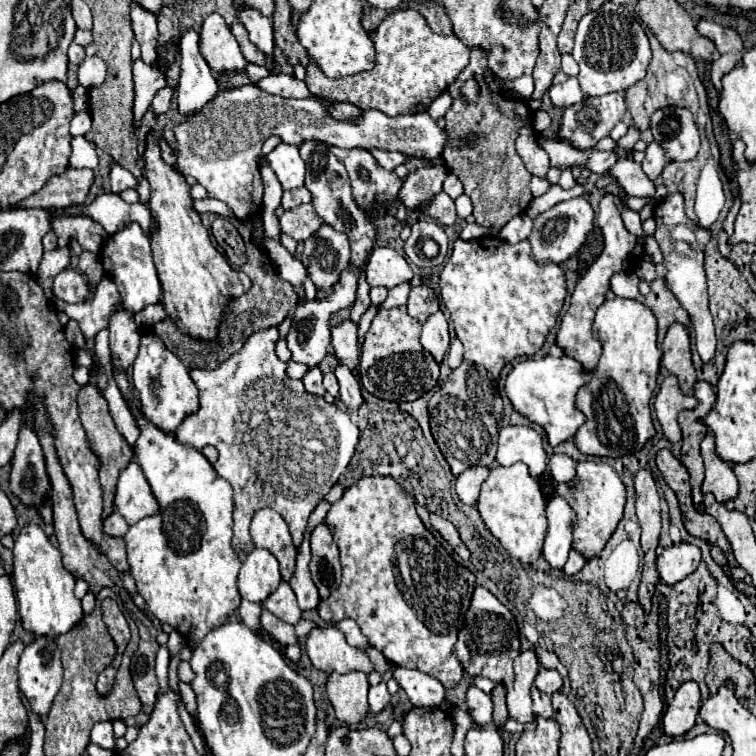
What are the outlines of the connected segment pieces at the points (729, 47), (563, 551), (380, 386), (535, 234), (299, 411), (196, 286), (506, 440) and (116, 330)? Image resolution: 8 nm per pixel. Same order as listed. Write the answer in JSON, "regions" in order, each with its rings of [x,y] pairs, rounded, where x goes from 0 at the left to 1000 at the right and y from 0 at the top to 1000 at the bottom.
{"regions":[[[[927,26],[922,32],[922,42],[930,45],[933,50],[938,50],[940,56],[946,56],[946,61],[954,71],[943,82],[943,90],[940,90],[940,108],[946,111],[948,119],[954,119],[954,103],[980,82],[983,56],[970,37],[959,37],[946,29],[935,29],[935,26]]],[[[734,656],[724,667],[724,709],[718,720],[718,738],[729,751],[745,751],[755,728],[761,677],[742,659]]],[[[536,405],[501,407],[488,439],[483,442],[475,500],[485,519],[504,529],[520,532],[546,532],[562,519],[573,516],[581,500],[581,481],[554,452],[557,429],[538,415]]],[[[755,262],[750,267],[739,267],[731,275],[721,278],[710,288],[705,288],[705,304],[700,310],[700,323],[702,323],[702,339],[710,344],[710,349],[742,349],[750,341],[755,341],[774,320],[776,310],[784,302],[784,288],[787,280],[776,262]]],[[[366,434],[337,439],[324,450],[319,466],[311,466],[303,476],[292,479],[290,487],[253,489],[253,500],[263,516],[266,529],[263,545],[247,550],[231,571],[231,579],[239,587],[250,587],[261,595],[269,595],[274,587],[287,593],[290,608],[282,614],[282,619],[308,646],[308,728],[324,733],[332,730],[332,685],[345,672],[361,672],[374,683],[385,701],[388,720],[396,725],[409,680],[417,675],[419,664],[440,646],[440,640],[446,640],[475,582],[475,569],[462,556],[459,545],[448,542],[443,534],[433,534],[425,524],[406,521],[398,503],[385,503],[377,495],[380,481],[372,479],[364,468],[366,450]]],[[[197,177],[194,183],[189,228],[200,243],[197,275],[210,294],[210,304],[200,312],[200,328],[216,381],[221,421],[226,421],[242,442],[263,450],[284,450],[298,405],[303,397],[324,389],[332,381],[332,370],[319,357],[306,354],[284,331],[276,304],[266,296],[263,283],[253,275],[253,246],[231,220],[221,220],[216,214],[210,183],[205,177]]],[[[665,563],[660,569],[657,611],[663,616],[692,611],[700,616],[702,630],[716,630],[724,619],[724,601],[716,577],[697,563]]],[[[155,410],[144,426],[144,460],[152,489],[171,492],[184,466],[184,447],[187,439],[176,426],[176,418],[165,410]]]]}

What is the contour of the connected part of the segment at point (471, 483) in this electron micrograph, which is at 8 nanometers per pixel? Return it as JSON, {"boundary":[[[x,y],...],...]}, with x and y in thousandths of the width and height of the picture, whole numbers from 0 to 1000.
{"boundary":[[[626,616],[615,622],[610,630],[604,630],[602,651],[612,667],[631,667],[634,661],[634,646],[644,635],[647,619],[642,616]]]}

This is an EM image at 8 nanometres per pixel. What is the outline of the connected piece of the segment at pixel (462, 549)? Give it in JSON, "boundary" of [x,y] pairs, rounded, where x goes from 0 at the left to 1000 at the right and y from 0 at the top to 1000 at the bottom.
{"boundary":[[[570,680],[570,696],[594,717],[594,722],[602,728],[602,733],[607,733],[612,741],[620,741],[623,733],[620,733],[618,722],[610,717],[610,712],[604,706],[604,698],[594,688],[589,688],[589,685],[578,683],[578,680]]]}

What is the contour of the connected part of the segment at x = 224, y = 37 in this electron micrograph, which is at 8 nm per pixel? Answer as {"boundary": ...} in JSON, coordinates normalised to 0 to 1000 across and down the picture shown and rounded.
{"boundary":[[[287,16],[274,21],[269,29],[263,45],[263,69],[276,90],[290,101],[313,98],[327,85],[311,48]]]}

